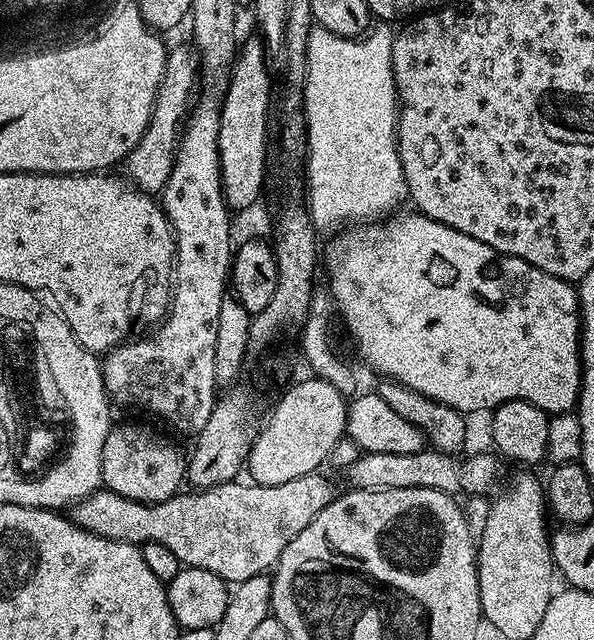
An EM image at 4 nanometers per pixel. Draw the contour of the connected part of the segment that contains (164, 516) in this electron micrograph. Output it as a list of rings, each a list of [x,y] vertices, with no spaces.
[[[321,474],[295,477],[295,481],[270,487],[234,481],[193,489],[188,492],[190,495],[178,493],[161,503],[140,503],[102,489],[74,503],[71,518],[104,539],[167,545],[184,566],[207,569],[226,584],[236,585],[247,581],[247,577],[266,574],[289,542],[303,533],[320,511],[327,509],[335,490],[332,481]]]

